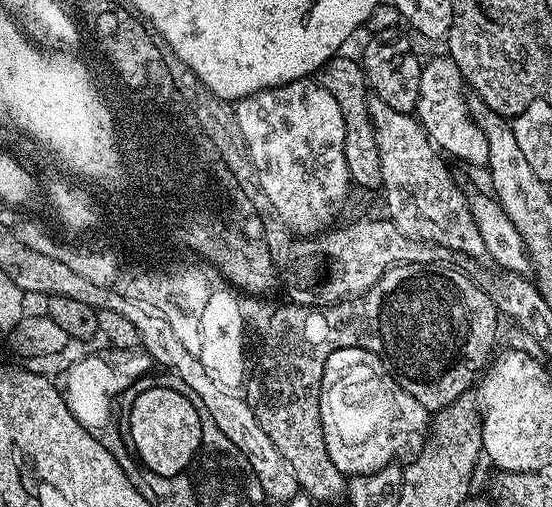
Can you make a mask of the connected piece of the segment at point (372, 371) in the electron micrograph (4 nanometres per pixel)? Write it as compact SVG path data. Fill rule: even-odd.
M348 346L331 352L329 366L349 366L337 379L325 377L321 382L319 416L323 444L342 476L374 474L394 461L397 438L409 438L426 429L427 412L405 393L384 365L378 364L371 352L361 346Z

